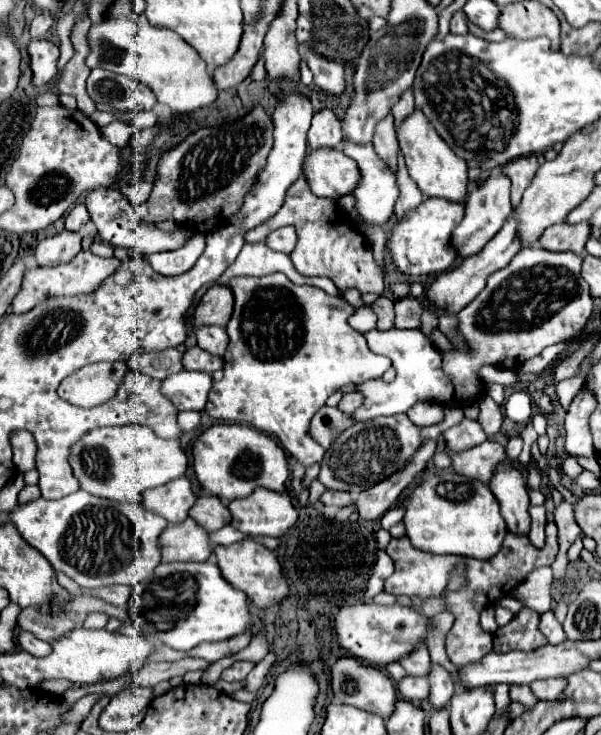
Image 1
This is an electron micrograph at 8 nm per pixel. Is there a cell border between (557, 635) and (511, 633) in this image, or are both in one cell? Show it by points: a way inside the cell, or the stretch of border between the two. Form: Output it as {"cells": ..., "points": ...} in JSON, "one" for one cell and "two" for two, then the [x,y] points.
{"cells":"two","points":[[540,614],[538,628],[539,631],[547,638],[548,644]]}

